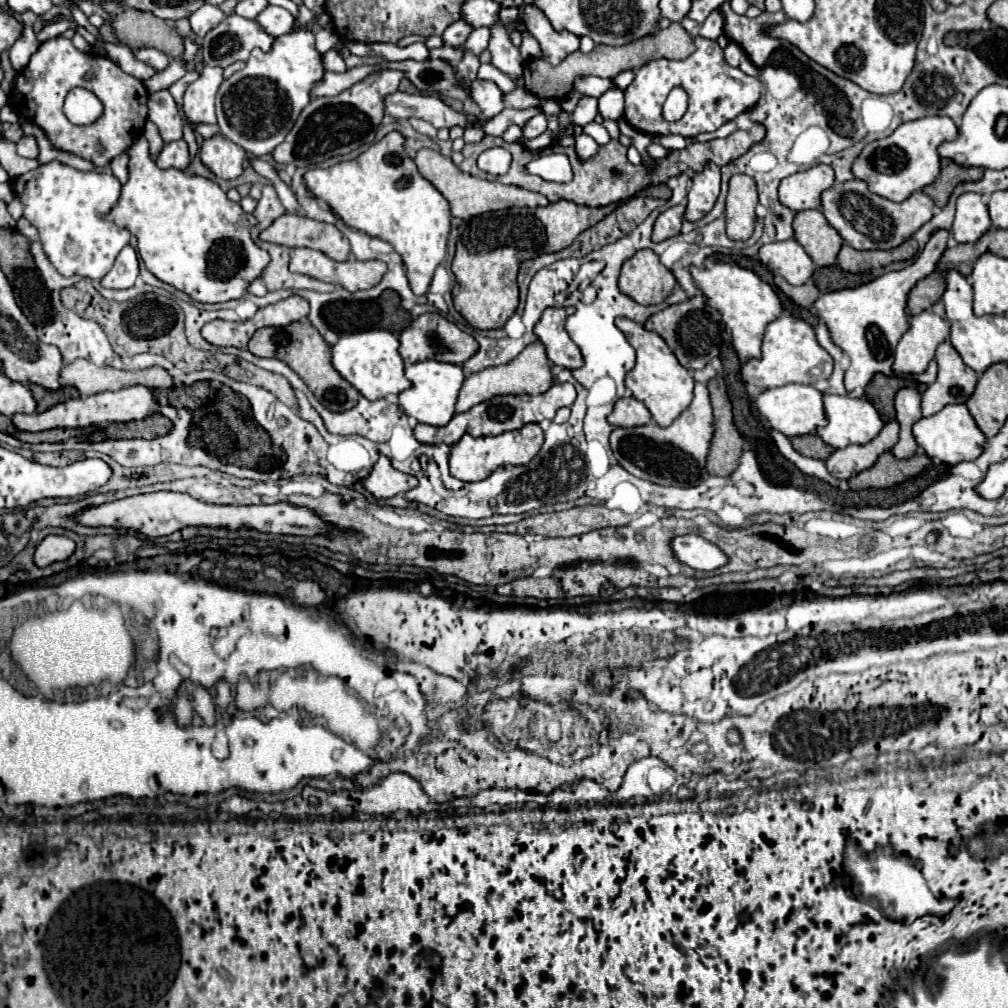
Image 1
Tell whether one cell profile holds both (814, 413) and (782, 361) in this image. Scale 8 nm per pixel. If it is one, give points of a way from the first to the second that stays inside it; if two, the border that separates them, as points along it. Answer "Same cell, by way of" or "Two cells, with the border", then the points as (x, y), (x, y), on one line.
Two cells, with the border (761, 390), (777, 388), (778, 386), (785, 386), (786, 384), (793, 383), (814, 385)

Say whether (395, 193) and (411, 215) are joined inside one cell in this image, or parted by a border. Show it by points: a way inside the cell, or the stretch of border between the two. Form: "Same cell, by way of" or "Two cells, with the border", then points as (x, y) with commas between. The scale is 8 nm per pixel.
Same cell, by way of (408, 198)

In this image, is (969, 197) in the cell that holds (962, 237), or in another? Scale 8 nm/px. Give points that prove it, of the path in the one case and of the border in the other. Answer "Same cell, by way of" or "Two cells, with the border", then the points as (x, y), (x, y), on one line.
Same cell, by way of (960, 217)

